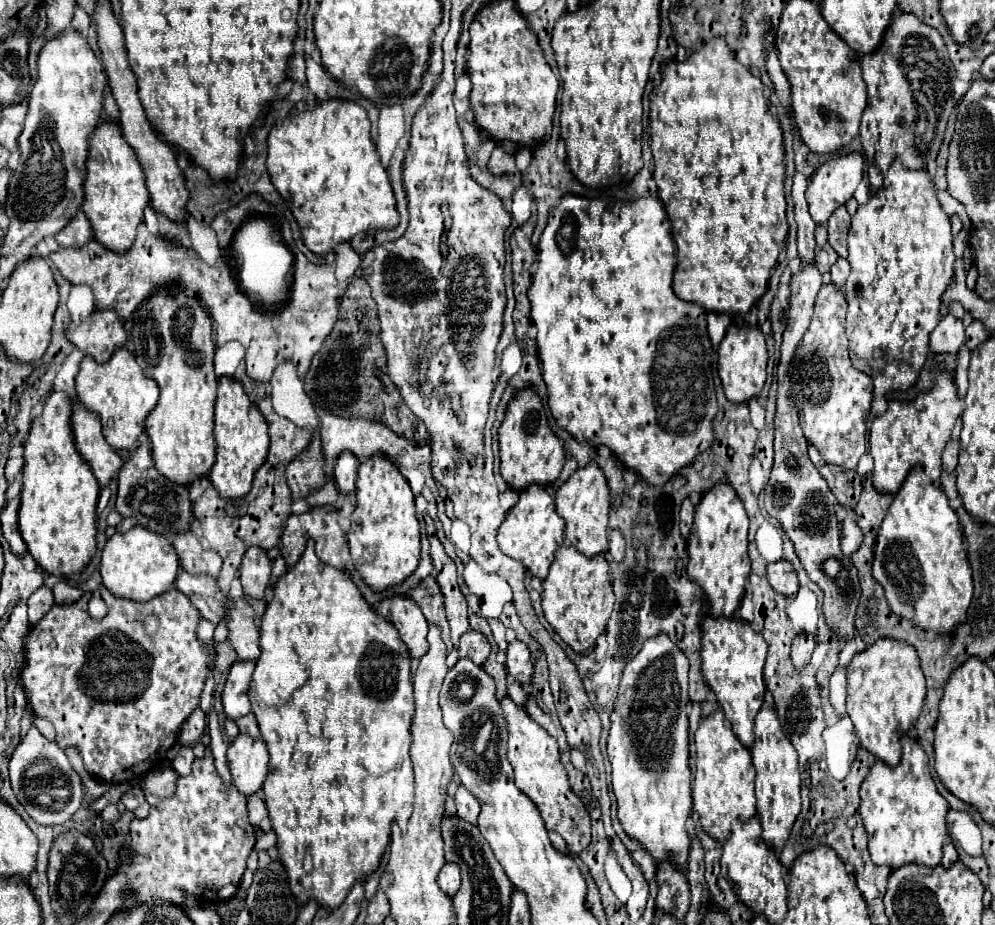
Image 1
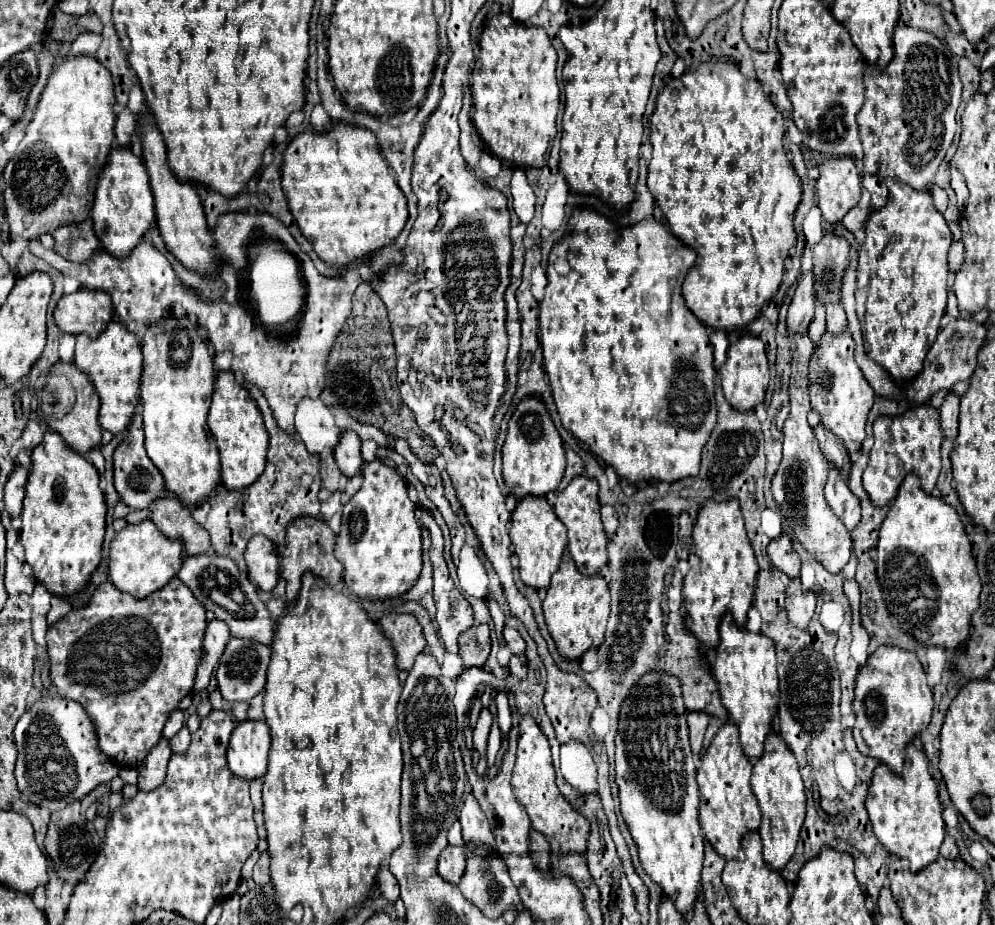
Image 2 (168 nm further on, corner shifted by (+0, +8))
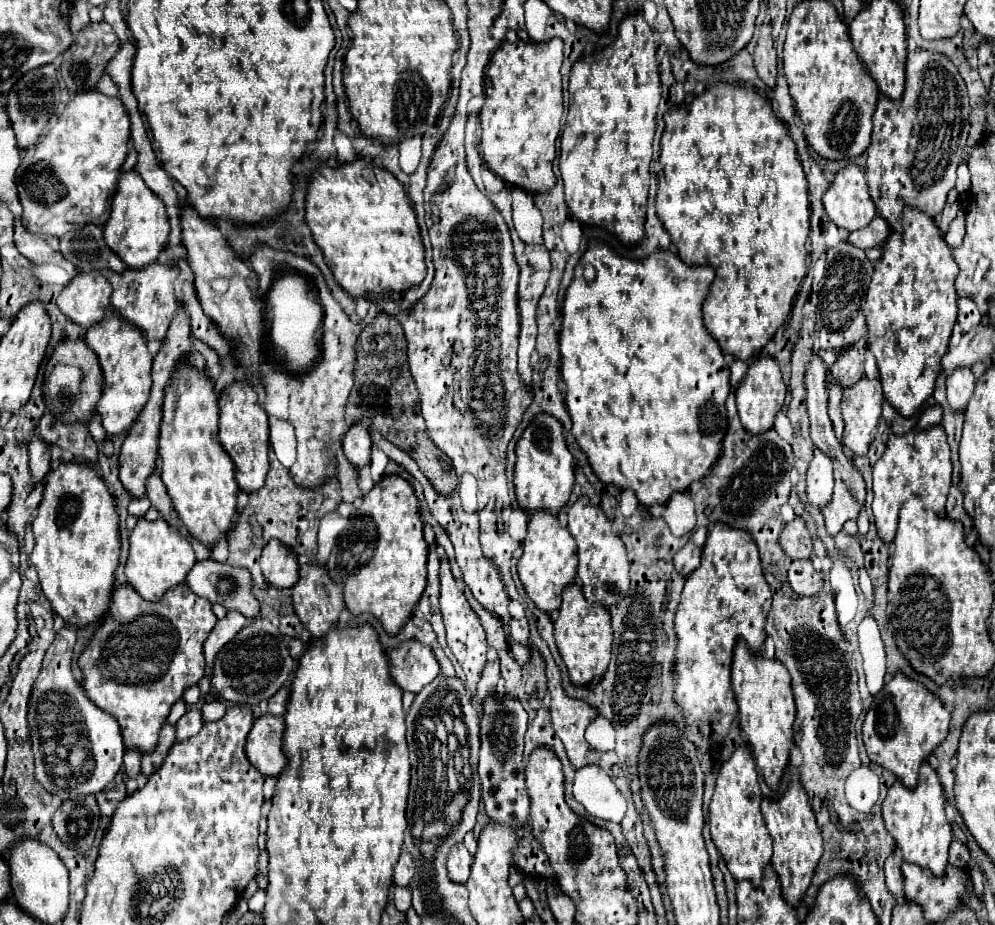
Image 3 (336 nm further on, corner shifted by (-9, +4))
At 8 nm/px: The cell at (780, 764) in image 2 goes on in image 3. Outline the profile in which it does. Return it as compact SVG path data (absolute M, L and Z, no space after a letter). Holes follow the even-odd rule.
M788 782L788 788L780 798L762 800L762 814L766 820L768 832L774 840L772 866L780 878L782 894L788 904L798 904L798 900L804 896L806 888L810 886L812 874L822 856L822 836L820 836L806 788L800 782Z

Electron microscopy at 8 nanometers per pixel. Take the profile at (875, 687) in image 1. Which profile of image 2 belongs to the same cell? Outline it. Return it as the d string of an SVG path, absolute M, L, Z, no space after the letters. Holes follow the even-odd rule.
M881 646L875 654L869 656L867 666L859 670L855 682L855 694L857 698L853 702L853 708L857 714L857 722L853 726L853 738L857 742L859 752L883 762L893 772L901 772L907 744L911 744L911 740L927 728L933 714L933 694L931 688L927 686L927 676L921 662L911 652L905 652L895 646Z

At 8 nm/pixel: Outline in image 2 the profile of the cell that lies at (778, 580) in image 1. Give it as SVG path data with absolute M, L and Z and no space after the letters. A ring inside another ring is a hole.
M781 534L779 538L769 542L767 556L779 572L787 574L789 578L799 578L801 560L799 560L799 554L793 550L791 538L787 534Z

